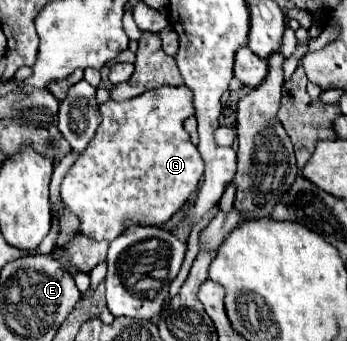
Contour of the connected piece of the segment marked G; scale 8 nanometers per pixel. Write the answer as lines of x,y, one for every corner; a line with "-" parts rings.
180,85
158,87
122,103
110,99
100,105
102,125
82,157
66,173
60,189
62,201
82,221
82,235
96,241
114,241
124,231
124,219
134,219
142,225
146,225
146,221
148,225
160,225
190,199
204,175
204,161
182,127
184,119
194,115
192,97
192,91
186,85

